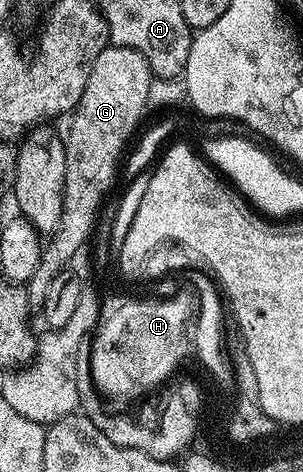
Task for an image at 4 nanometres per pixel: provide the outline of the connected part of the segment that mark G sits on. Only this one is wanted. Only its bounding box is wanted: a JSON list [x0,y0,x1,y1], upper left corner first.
[26,45,154,309]

